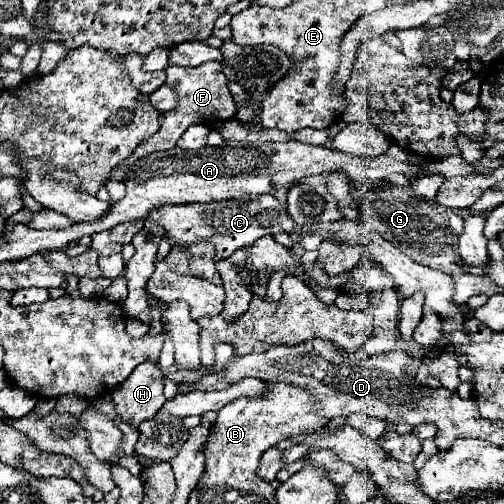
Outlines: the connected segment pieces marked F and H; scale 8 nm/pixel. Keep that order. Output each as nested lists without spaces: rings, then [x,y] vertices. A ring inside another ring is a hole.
[[[210,61],[210,63],[204,63],[204,65],[198,65],[198,67],[178,67],[178,65],[172,65],[166,69],[166,85],[172,87],[176,93],[178,93],[178,107],[174,111],[168,111],[168,113],[162,113],[160,115],[160,129],[158,133],[154,133],[154,137],[148,137],[146,141],[142,141],[142,145],[138,145],[134,149],[134,153],[122,163],[118,165],[114,171],[112,177],[114,179],[120,179],[126,175],[128,167],[132,161],[138,161],[140,157],[146,157],[148,153],[154,153],[154,151],[168,151],[172,147],[176,147],[176,141],[182,137],[182,133],[194,125],[194,123],[208,123],[208,121],[228,121],[228,119],[234,119],[236,115],[236,105],[232,101],[232,95],[226,87],[228,79],[226,75],[222,73],[222,65],[218,61]]]
[[[150,361],[138,365],[138,369],[122,381],[120,389],[112,393],[112,399],[116,403],[116,413],[132,427],[152,419],[166,403],[160,367]]]

